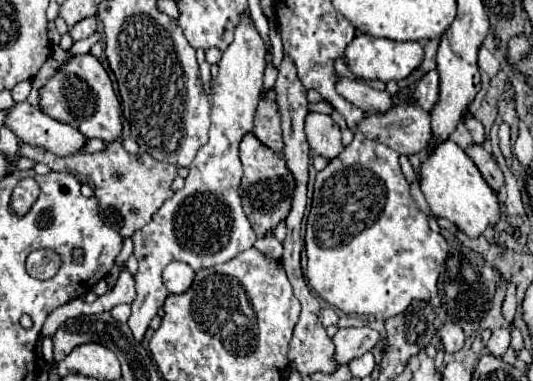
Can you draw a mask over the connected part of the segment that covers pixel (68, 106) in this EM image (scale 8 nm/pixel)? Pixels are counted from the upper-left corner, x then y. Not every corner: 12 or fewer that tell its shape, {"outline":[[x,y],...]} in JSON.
{"outline":[[93,54],[71,56],[39,108],[87,138],[121,136],[121,104]]}

